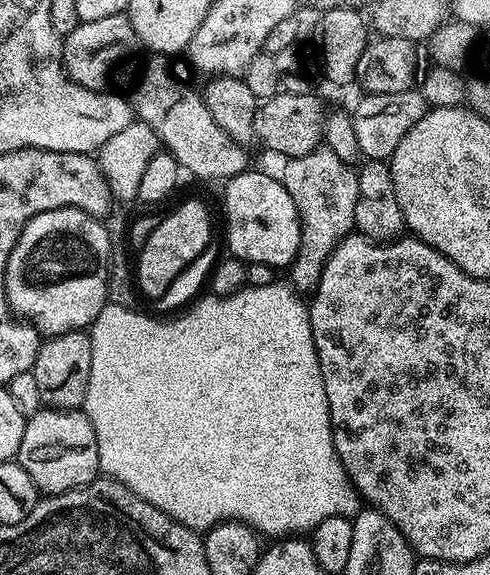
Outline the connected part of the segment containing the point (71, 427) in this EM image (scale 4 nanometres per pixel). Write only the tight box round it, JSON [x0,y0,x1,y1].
[17,407,100,496]

